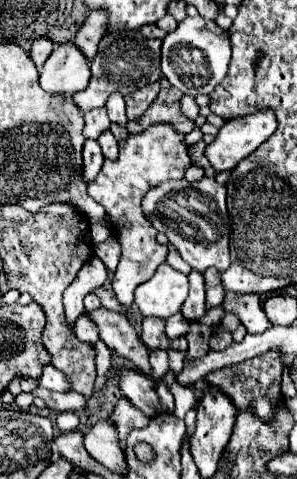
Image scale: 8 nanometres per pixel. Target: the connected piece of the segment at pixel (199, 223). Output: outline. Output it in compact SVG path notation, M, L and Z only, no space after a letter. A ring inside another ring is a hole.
M203 176L197 182L171 180L151 188L143 200L143 212L151 218L157 232L163 232L175 246L179 256L197 272L215 266L219 272L227 270L229 258L229 216L225 208L225 186L213 178Z

